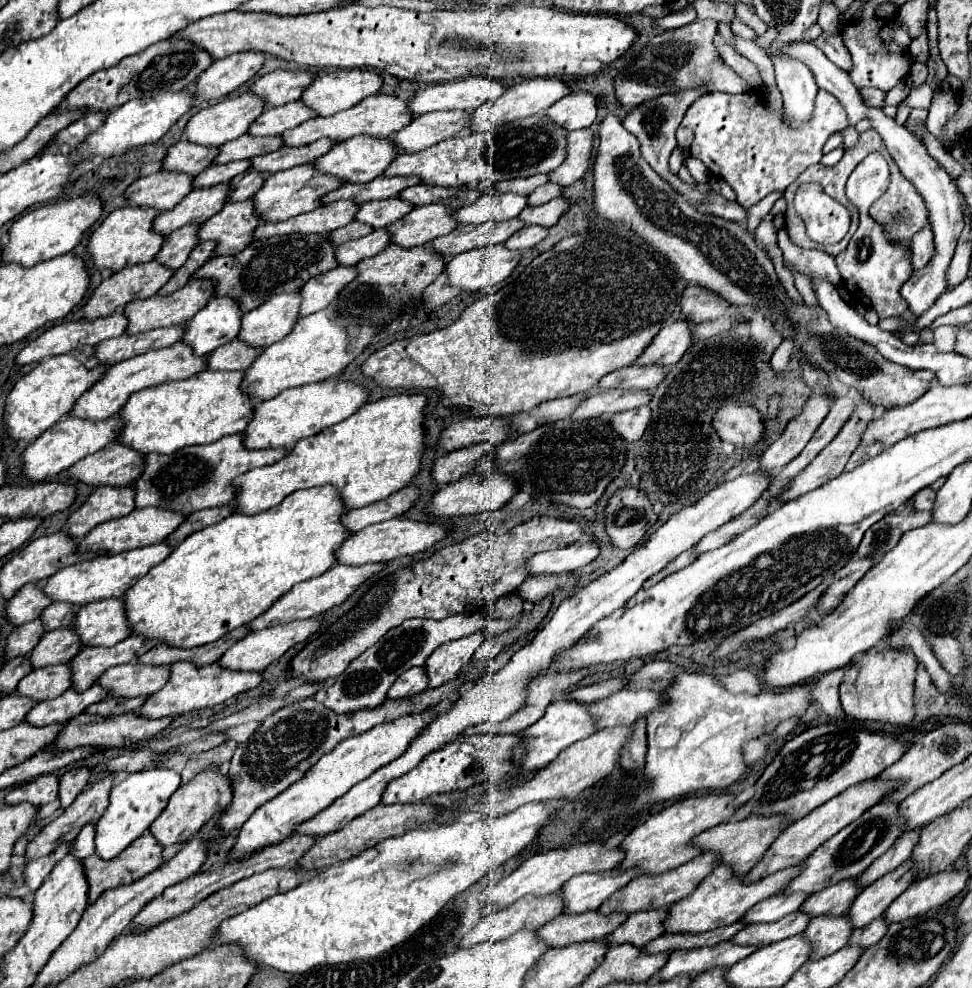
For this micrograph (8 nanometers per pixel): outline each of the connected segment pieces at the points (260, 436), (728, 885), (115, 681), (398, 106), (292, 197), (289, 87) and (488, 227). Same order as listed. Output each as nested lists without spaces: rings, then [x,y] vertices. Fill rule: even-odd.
[[[338,379],[286,389],[274,399],[256,403],[256,409],[252,411],[252,419],[244,429],[244,447],[246,449],[270,449],[270,447],[292,449],[296,441],[316,435],[322,429],[350,417],[358,407],[364,405],[366,399],[368,393],[360,385],[338,381]]]
[[[716,865],[714,871],[708,877],[704,877],[704,881],[700,881],[700,885],[688,897],[676,901],[670,907],[668,917],[662,923],[664,931],[666,933],[704,933],[704,931],[712,931],[712,929],[718,929],[724,925],[732,925],[752,905],[776,895],[776,889],[780,889],[780,885],[784,885],[784,881],[790,881],[792,877],[796,877],[796,873],[800,873],[800,865],[782,869],[752,885],[742,885],[740,877],[728,877],[728,869],[724,869],[724,865]]]
[[[118,665],[108,669],[98,677],[98,685],[106,689],[108,697],[112,699],[132,699],[132,697],[146,697],[164,685],[168,679],[168,667],[148,667],[148,665]]]
[[[378,93],[378,95],[370,95],[368,99],[362,99],[354,107],[340,111],[336,115],[316,117],[316,119],[304,121],[294,129],[284,131],[282,141],[286,147],[302,147],[302,145],[310,145],[322,137],[332,139],[332,141],[344,141],[344,139],[356,137],[356,135],[368,135],[374,139],[388,139],[392,133],[396,133],[398,129],[408,125],[408,121],[412,121],[412,113],[408,113],[408,101],[406,99]],[[340,135],[344,135],[344,137],[340,137]]]
[[[308,163],[284,169],[264,179],[264,185],[252,197],[254,211],[260,213],[260,219],[264,223],[278,223],[320,207],[320,197],[338,185],[342,185],[342,181],[332,181],[332,177],[320,177],[320,173],[312,173],[312,169],[308,169]]]
[[[272,71],[254,81],[250,93],[260,97],[266,107],[286,105],[290,101],[296,101],[312,79],[314,73],[308,71]]]
[[[508,219],[500,223],[486,221],[484,225],[462,225],[456,231],[434,239],[432,243],[428,243],[428,247],[440,253],[448,261],[452,255],[458,255],[476,247],[504,243],[512,233],[516,233],[522,227],[524,223],[520,219]]]

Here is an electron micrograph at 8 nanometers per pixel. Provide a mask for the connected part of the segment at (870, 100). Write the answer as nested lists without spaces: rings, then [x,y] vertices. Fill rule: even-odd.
[[[862,87],[860,95],[862,95],[864,103],[870,107],[880,107],[882,99],[884,99],[884,93],[880,89],[872,89],[872,87]]]

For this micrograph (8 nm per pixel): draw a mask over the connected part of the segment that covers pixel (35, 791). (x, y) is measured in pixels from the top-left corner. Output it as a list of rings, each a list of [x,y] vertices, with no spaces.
[[[54,773],[48,775],[40,775],[24,785],[14,787],[8,795],[6,795],[6,803],[8,805],[16,805],[22,801],[28,801],[32,805],[46,805],[54,799],[58,799],[58,787],[60,787],[60,779]]]

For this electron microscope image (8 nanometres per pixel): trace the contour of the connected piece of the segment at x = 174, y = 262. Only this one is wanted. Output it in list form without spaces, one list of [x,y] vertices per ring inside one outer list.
[[[184,225],[174,233],[166,235],[164,245],[156,253],[156,261],[168,269],[178,269],[188,259],[188,253],[196,245],[196,229],[198,225]]]

